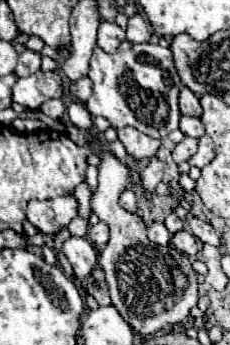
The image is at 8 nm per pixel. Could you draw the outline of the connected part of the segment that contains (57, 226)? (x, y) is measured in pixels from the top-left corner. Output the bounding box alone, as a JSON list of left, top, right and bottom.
[27,195,79,235]

